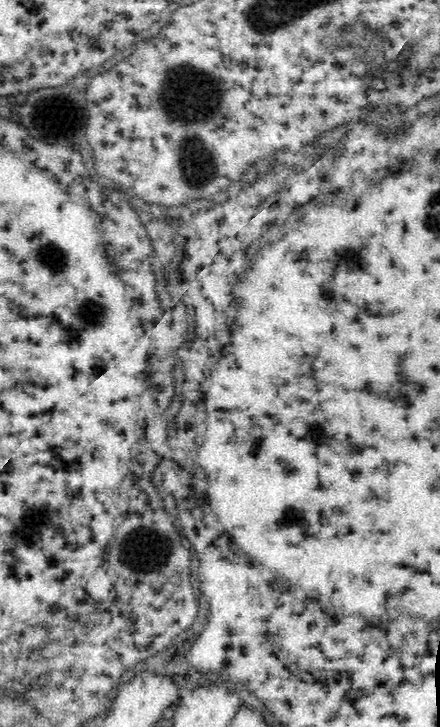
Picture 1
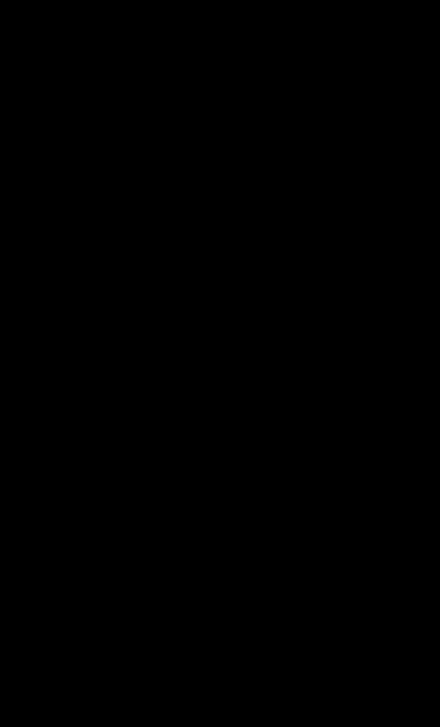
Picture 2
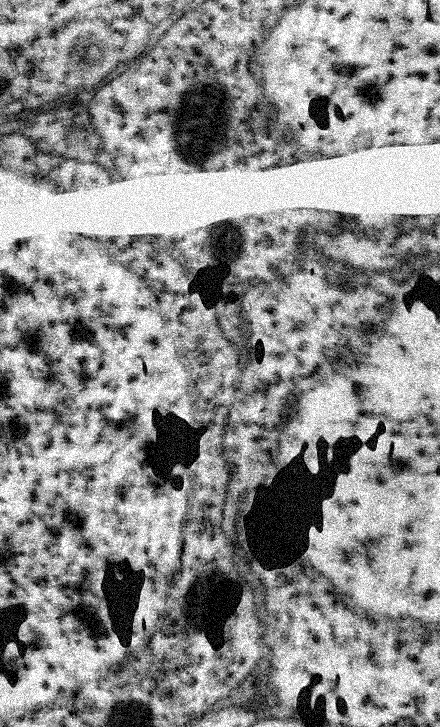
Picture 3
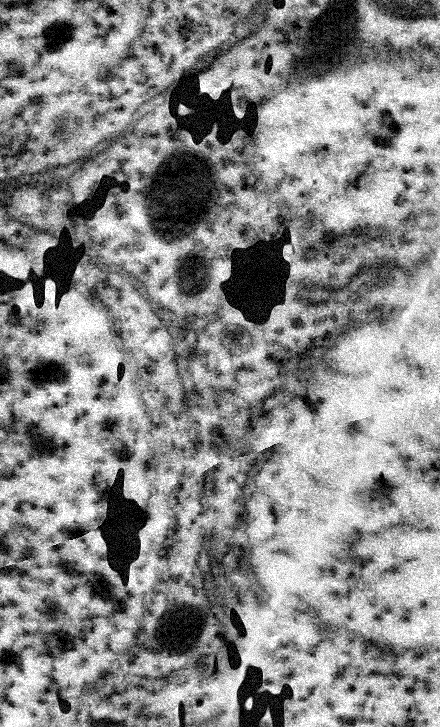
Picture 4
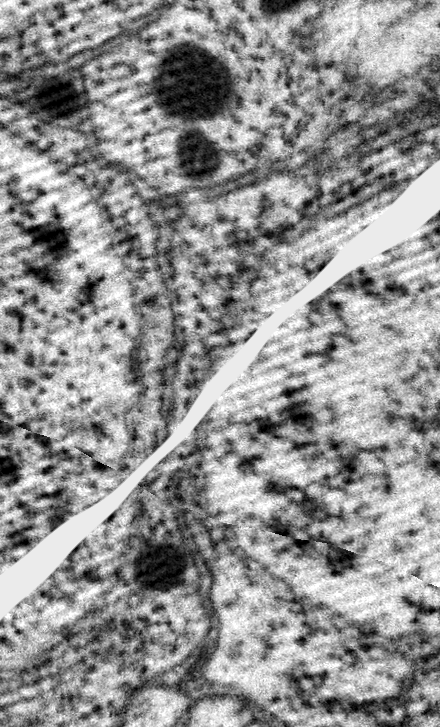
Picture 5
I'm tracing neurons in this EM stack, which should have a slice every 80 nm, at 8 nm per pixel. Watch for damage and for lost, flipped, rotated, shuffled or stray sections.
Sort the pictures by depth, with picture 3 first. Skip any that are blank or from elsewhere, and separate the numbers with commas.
3, 4, 5, 1

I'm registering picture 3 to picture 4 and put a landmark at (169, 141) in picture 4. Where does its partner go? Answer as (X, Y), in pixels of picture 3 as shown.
(190, 61)

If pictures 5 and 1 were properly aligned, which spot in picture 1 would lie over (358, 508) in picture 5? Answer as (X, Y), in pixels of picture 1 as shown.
(363, 486)

